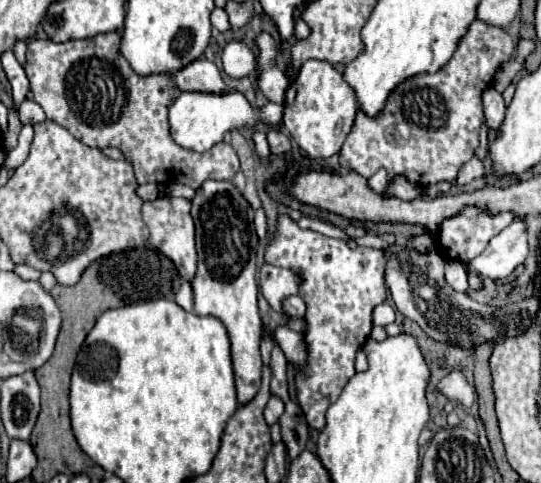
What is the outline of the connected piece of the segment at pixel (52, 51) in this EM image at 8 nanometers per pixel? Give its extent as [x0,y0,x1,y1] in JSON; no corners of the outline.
[25,31,239,189]

